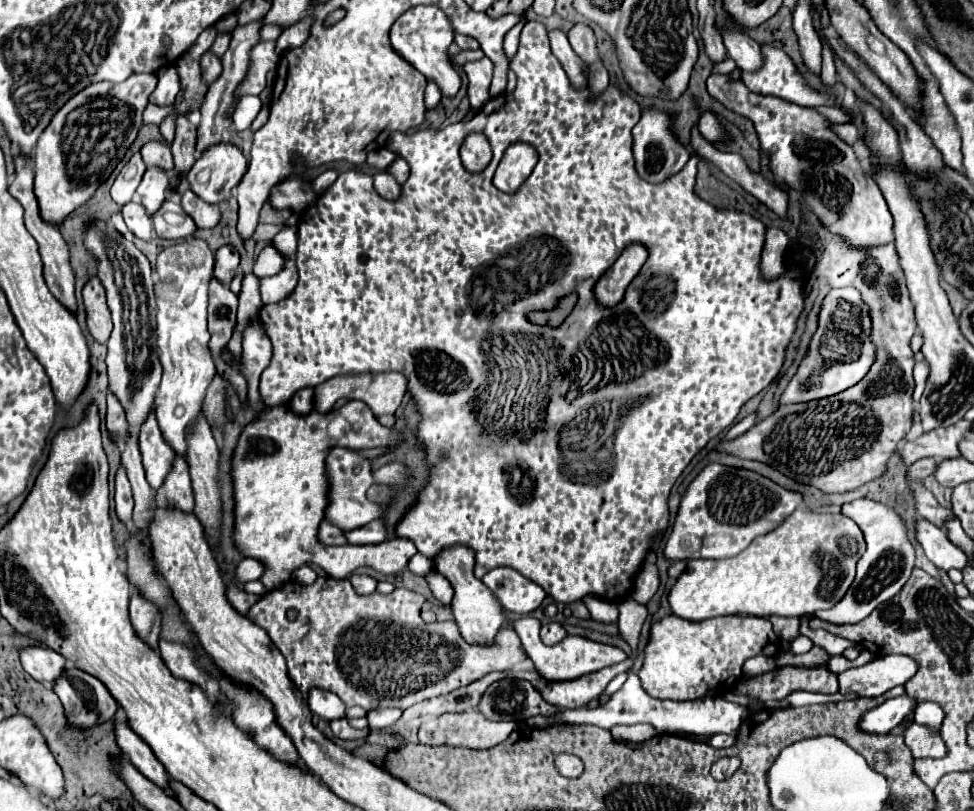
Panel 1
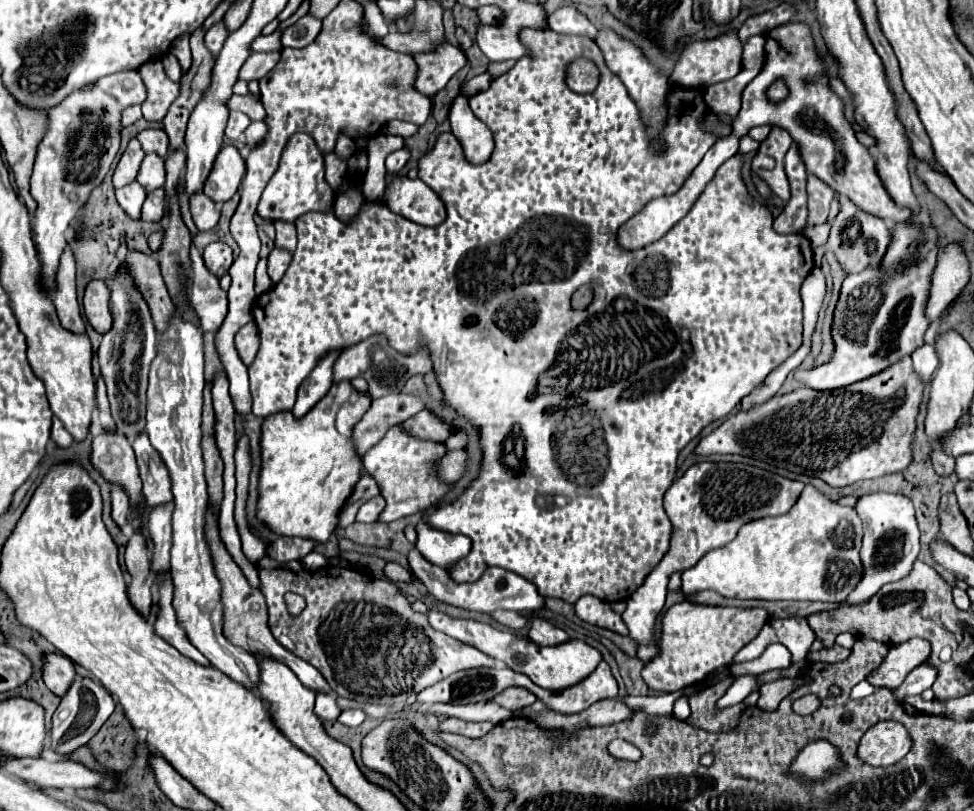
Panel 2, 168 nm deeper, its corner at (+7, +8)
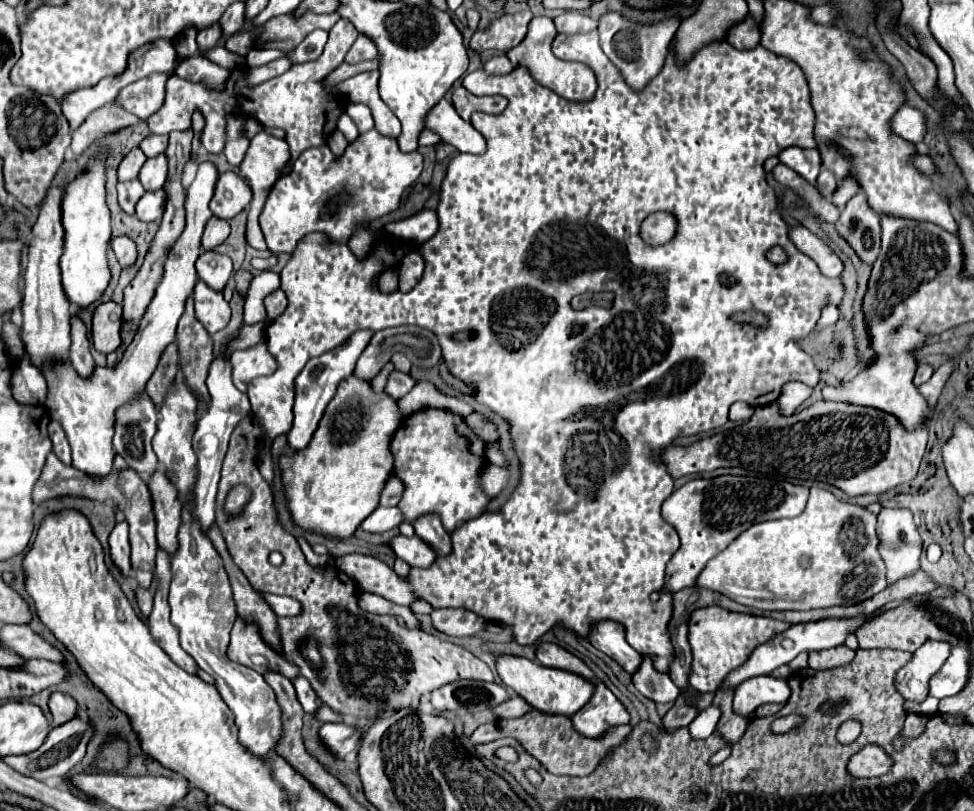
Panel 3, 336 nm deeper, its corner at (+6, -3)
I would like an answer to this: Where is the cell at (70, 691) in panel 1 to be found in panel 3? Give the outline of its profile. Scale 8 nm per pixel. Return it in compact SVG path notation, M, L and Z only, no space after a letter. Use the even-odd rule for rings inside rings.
M76 715L72 721L54 727L52 733L48 735L46 743L44 743L38 751L28 753L28 755L6 756L4 757L4 762L12 767L12 769L20 771L22 775L28 775L28 777L40 779L40 781L44 781L44 779L48 779L48 777L66 777L66 775L70 775L70 771L84 759L86 747L88 747L88 743L90 743L92 735L94 735L92 723L90 723L90 721L84 721L84 719L80 719L80 717Z

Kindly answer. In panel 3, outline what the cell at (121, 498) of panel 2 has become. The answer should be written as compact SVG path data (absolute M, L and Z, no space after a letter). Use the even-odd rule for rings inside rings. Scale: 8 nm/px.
M124 519L116 521L114 531L108 539L112 561L124 571L130 573L130 543L128 543L128 523Z

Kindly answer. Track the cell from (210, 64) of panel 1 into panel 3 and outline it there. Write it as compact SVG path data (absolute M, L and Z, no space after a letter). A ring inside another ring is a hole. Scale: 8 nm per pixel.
M238 1L238 3L232 3L222 19L220 19L220 27L222 27L222 35L224 37L232 37L236 31L240 31L244 25L244 3Z

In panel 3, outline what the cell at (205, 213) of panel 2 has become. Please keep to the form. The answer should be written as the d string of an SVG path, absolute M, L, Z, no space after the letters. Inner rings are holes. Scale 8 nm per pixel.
M212 217L206 227L204 227L204 235L202 235L202 247L204 249L214 249L216 245L220 245L226 237L230 235L230 225L224 219Z

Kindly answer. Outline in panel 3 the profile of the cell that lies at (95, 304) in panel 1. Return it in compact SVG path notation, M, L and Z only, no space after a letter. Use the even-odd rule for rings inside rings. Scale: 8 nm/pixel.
M114 301L100 303L92 315L92 339L94 349L100 353L112 353L122 343L120 339L120 305Z

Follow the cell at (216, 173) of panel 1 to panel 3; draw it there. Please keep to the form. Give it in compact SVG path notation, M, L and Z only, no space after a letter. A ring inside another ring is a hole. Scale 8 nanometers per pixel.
M224 171L218 177L210 209L220 219L232 219L252 201L252 189L236 171Z

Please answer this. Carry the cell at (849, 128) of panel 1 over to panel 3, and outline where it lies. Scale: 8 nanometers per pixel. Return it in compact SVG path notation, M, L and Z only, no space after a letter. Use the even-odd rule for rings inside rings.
M916 153L913 158L913 164L918 171L923 174L930 175L935 173L937 170L932 159L930 159L930 157L927 155L920 155Z

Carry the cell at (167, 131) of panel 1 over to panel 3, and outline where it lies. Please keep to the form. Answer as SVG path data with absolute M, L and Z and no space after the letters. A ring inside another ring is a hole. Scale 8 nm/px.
M194 55L186 61L182 61L176 67L174 75L182 77L182 79L188 79L188 81L194 81L194 83L202 83L210 91L224 91L226 81L230 79L230 71L218 67L216 63L200 57L200 55Z

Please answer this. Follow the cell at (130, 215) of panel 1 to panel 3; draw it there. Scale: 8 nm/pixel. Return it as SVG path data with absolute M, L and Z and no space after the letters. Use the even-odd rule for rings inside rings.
M138 179L128 181L128 183L118 183L118 203L128 215L134 215L134 207L140 195L144 195L144 189Z

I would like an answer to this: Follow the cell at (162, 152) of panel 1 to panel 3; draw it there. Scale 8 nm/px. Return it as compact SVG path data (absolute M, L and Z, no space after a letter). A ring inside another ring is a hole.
M148 135L140 143L140 149L144 151L146 157L156 157L156 155L164 153L166 147L168 147L168 137L166 135Z

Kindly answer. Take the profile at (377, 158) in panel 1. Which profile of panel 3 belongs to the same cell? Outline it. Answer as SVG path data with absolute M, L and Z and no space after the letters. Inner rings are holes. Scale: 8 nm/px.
M374 129L368 131L366 135L360 135L354 143L350 143L340 159L334 157L334 153L328 149L328 145L310 147L298 157L292 171L274 183L274 187L266 199L266 205L260 213L260 227L266 237L268 249L272 253L292 253L296 243L306 233L312 233L312 231L322 231L332 241L346 243L350 239L356 223L374 221L376 217L394 211L398 207L404 191L420 177L420 173L422 173L422 155L418 151L402 153L398 149L396 139L384 137Z

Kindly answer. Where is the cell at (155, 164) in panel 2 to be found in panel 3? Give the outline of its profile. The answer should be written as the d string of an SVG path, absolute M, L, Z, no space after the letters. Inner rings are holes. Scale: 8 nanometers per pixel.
M158 155L158 157L152 157L144 163L138 179L146 191L158 191L158 189L162 189L164 181L166 181L166 173L168 173L166 157Z

